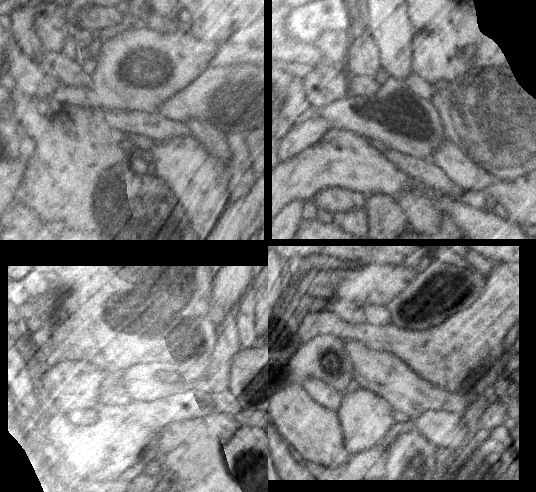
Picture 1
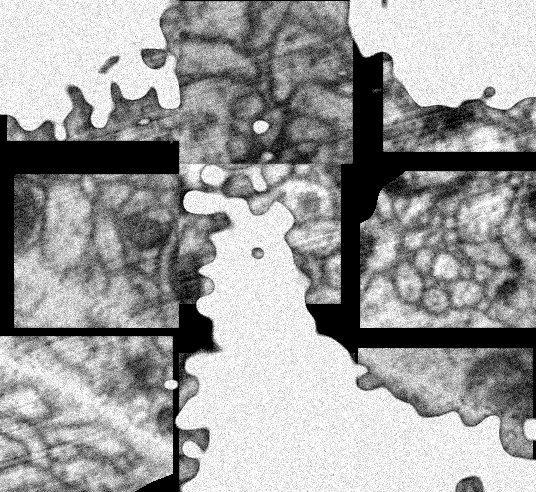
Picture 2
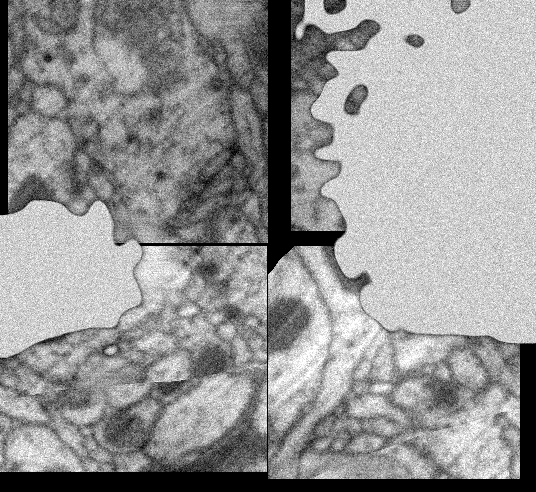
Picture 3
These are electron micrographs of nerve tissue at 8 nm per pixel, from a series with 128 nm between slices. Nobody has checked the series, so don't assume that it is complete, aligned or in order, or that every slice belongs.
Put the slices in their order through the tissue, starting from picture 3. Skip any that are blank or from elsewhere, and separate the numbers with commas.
3, 2, 1

